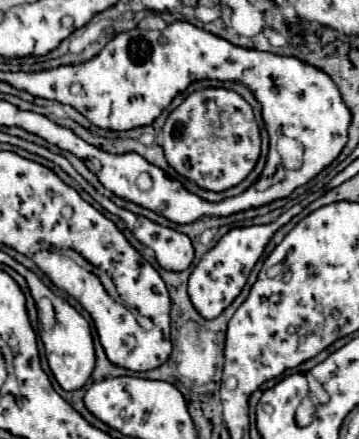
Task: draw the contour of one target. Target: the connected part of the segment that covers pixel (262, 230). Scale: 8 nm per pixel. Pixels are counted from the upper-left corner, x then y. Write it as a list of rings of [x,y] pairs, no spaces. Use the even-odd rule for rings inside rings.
[[[315,193],[307,196],[302,202],[298,202],[296,206],[292,206],[290,210],[286,210],[276,222],[266,224],[266,226],[250,226],[250,228],[234,228],[230,230],[226,236],[222,236],[222,240],[208,250],[202,260],[198,262],[198,266],[192,270],[190,280],[188,280],[188,294],[192,296],[192,304],[194,308],[202,314],[202,318],[212,320],[216,316],[220,316],[230,304],[232,300],[240,294],[240,290],[244,288],[244,284],[248,282],[250,270],[254,268],[254,264],[258,262],[258,258],[262,256],[268,240],[274,236],[274,232],[284,226],[290,218],[294,218],[296,214],[302,212],[304,206],[308,206],[316,200]]]

